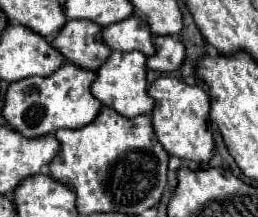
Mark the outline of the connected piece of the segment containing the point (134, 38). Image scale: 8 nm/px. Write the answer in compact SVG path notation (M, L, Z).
M129 17L119 23L111 23L101 31L103 43L113 51L141 51L145 55L153 55L153 33L149 25L139 17Z

